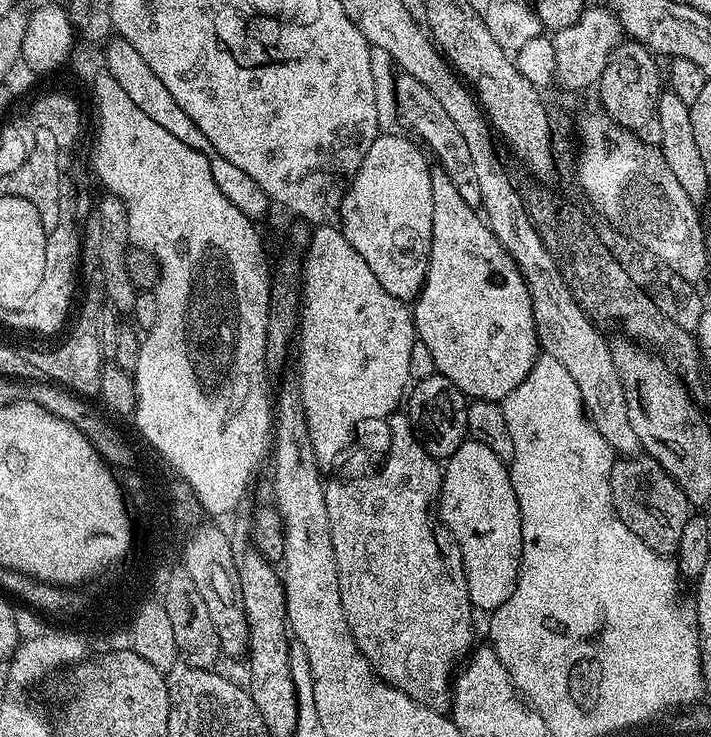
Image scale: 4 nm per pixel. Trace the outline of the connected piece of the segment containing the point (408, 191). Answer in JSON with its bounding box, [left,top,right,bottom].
[338,134,434,302]

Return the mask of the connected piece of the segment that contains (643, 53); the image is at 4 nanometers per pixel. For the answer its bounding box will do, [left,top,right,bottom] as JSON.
[598,42,662,144]

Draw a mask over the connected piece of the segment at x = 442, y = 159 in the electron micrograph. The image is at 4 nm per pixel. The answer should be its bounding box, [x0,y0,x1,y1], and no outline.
[396,74,482,209]

